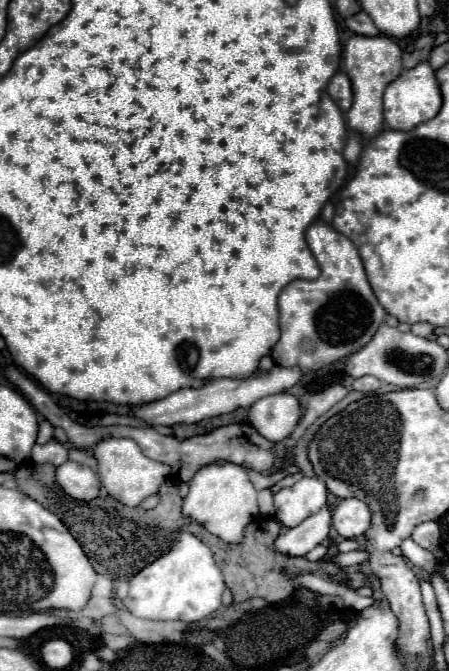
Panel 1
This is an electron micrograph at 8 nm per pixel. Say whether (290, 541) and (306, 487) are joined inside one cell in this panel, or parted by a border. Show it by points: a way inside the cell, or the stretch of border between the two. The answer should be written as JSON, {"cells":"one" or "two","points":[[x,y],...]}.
{"cells":"two","points":[[289,529],[299,526],[305,518],[309,518],[309,516],[319,512],[323,506],[328,505]]}

